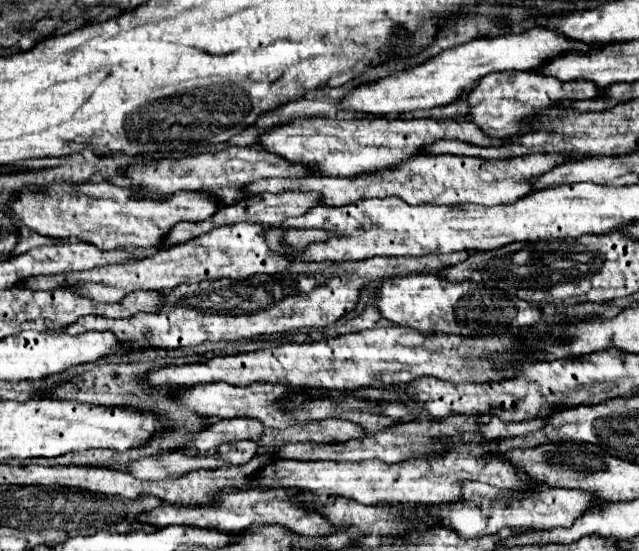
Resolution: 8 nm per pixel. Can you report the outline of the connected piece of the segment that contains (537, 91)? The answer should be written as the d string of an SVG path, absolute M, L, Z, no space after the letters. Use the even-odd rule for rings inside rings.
M502 71L482 77L466 101L474 125L492 138L506 139L524 131L524 119L528 119L528 115L536 115L536 111L552 107L560 99L592 99L596 95L600 95L600 89L588 81L558 81L534 71Z

